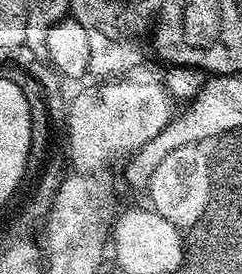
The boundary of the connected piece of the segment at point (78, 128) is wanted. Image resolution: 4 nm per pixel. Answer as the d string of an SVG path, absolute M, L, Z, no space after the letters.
M127 78L125 82L119 82L120 80L111 80L108 82L103 82L101 86L93 86L91 88L87 88L81 91L73 100L72 104L68 105L66 114L65 114L65 127L67 126L67 152L69 154L69 158L72 164L76 167L74 168L79 172L95 172L95 169L105 165L107 162L125 154L124 156L135 153L136 150L140 149L145 143L149 142L151 138L155 138L163 128L165 128L166 124L170 122L172 119L175 107L173 108L173 98L169 95L169 92L166 91L164 85L160 82L149 82L147 80L129 80L133 78Z

